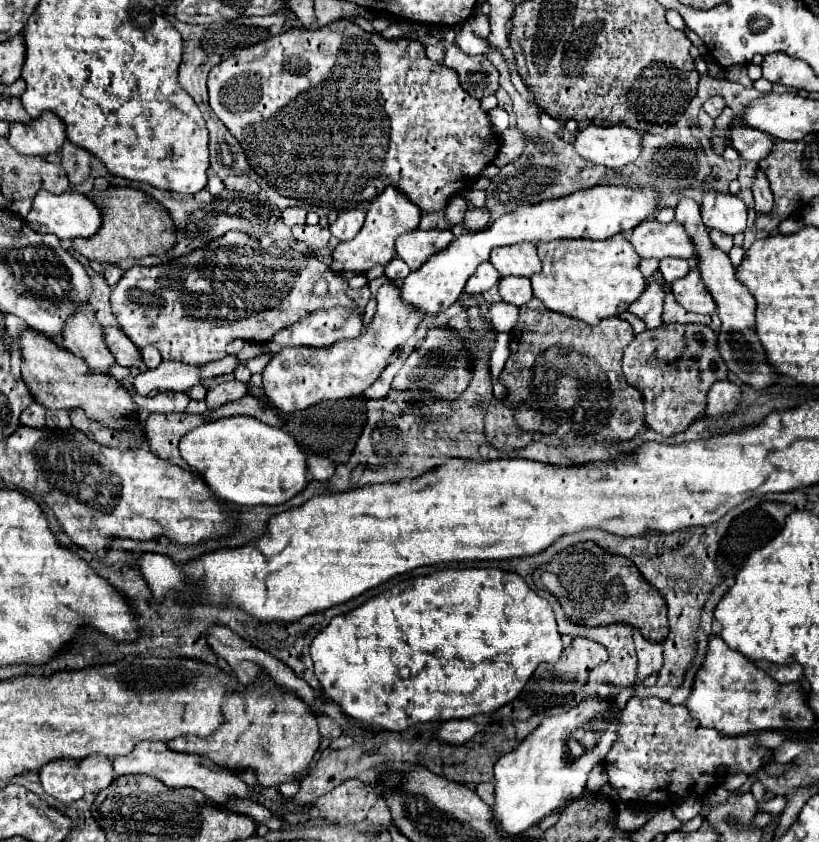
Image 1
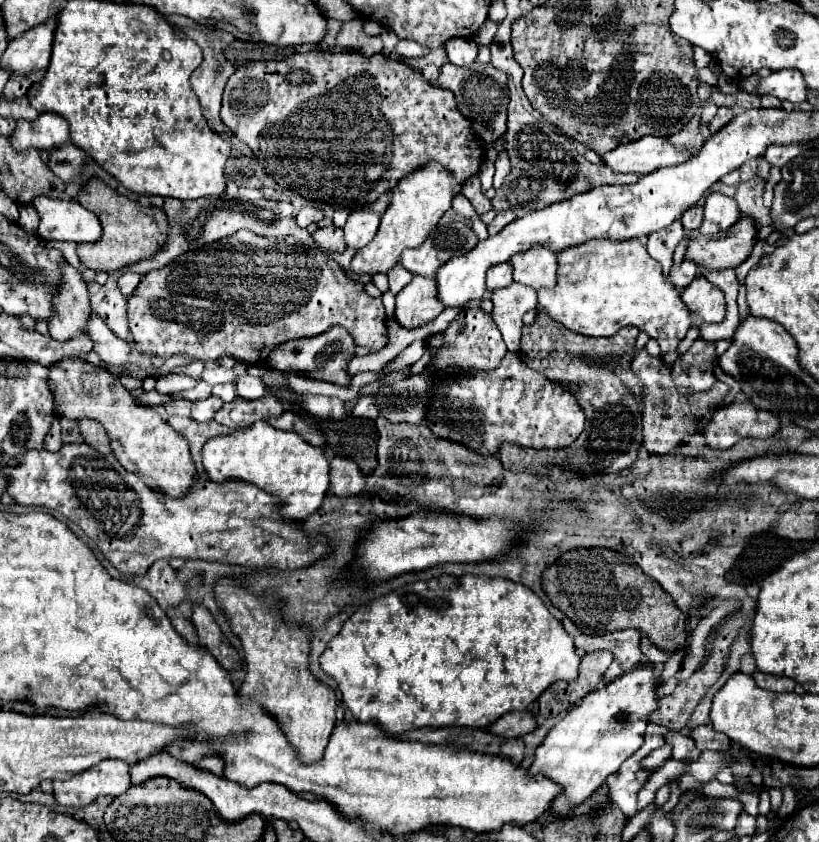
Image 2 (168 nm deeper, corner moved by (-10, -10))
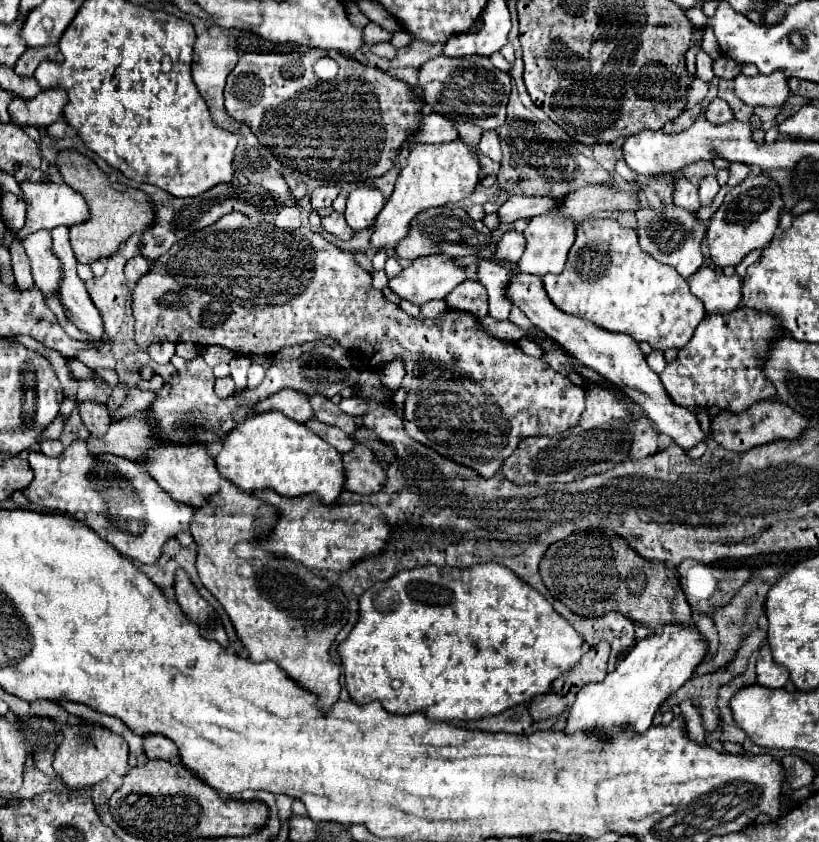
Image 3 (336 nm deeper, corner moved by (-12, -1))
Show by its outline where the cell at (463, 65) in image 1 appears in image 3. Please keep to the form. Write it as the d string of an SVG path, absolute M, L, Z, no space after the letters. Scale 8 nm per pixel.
M436 56L428 60L418 74L418 86L422 88L422 100L432 112L444 114L456 122L472 122L482 130L498 130L506 120L506 104L510 96L510 76L500 70L464 68L462 58Z

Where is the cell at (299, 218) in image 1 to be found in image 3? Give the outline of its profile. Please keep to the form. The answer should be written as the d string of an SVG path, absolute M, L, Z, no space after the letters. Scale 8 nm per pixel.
M320 186L320 188L316 188L312 192L312 206L314 206L314 210L318 210L322 206L330 206L332 200L338 196L338 192L340 190L336 186Z

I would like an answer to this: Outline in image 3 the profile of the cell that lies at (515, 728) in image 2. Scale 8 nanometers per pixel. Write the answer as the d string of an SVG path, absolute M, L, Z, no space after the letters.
M554 692L538 696L530 704L530 714L532 714L532 718L536 722L544 720L544 718L550 718L550 716L558 716L558 714L562 714L566 710L568 710L566 698L562 694L554 694Z

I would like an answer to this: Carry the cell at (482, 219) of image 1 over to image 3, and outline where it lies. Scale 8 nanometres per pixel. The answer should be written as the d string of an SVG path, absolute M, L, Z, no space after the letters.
M510 196L498 210L502 226L510 226L520 218L534 218L540 214L550 212L556 208L560 200L550 200L550 198L530 198L530 196Z

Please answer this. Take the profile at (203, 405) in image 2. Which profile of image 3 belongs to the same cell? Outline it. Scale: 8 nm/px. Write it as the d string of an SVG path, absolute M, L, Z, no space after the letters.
M230 376L216 380L216 394L220 398L228 398L230 394L234 394L234 380Z

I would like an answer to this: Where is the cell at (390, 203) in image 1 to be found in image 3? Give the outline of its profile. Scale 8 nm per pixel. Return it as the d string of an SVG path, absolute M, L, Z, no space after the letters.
M462 138L444 144L412 144L408 164L400 170L394 192L374 222L372 246L392 248L408 234L410 220L416 214L432 206L456 204L470 196L478 186L478 170L478 156L470 150L466 142L462 142Z

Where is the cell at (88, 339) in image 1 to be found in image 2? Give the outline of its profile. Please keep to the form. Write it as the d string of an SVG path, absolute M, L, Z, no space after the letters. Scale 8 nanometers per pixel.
M66 265L62 287L54 295L56 311L50 319L50 335L58 341L70 341L78 333L86 333L86 321L90 319L90 297L82 275Z

